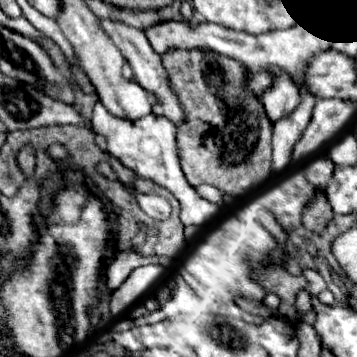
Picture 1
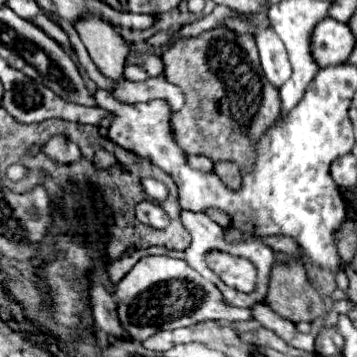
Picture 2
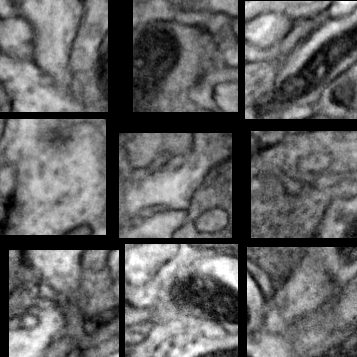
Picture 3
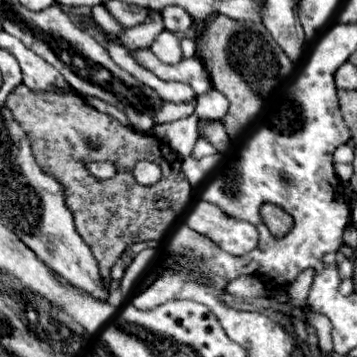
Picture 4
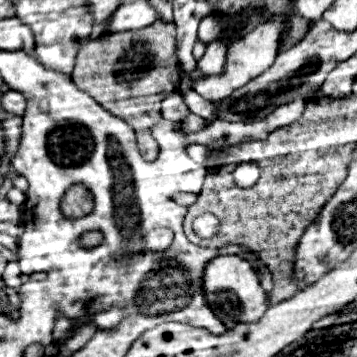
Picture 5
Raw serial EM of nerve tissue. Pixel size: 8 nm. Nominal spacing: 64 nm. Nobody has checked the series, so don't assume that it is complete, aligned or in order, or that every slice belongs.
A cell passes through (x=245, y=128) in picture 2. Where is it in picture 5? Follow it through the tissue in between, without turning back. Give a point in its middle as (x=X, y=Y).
(x=128, y=73)

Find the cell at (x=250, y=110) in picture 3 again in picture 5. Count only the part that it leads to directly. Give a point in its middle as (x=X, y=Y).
(x=197, y=105)

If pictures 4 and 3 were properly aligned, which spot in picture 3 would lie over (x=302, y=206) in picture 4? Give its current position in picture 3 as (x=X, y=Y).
(x=47, y=230)

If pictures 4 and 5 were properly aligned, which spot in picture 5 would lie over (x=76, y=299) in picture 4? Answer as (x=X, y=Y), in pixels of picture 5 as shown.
(x=310, y=306)

